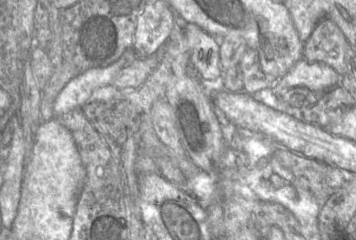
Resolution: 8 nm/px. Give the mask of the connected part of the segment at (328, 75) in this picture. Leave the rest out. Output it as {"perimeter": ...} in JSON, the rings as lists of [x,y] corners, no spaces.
{"perimeter":[[[303,57],[296,62],[280,80],[272,87],[267,87],[267,89],[271,89],[273,93],[279,97],[293,87],[305,87],[313,91],[326,91],[339,84],[339,81],[340,75],[334,69],[323,63],[308,61]]]}

